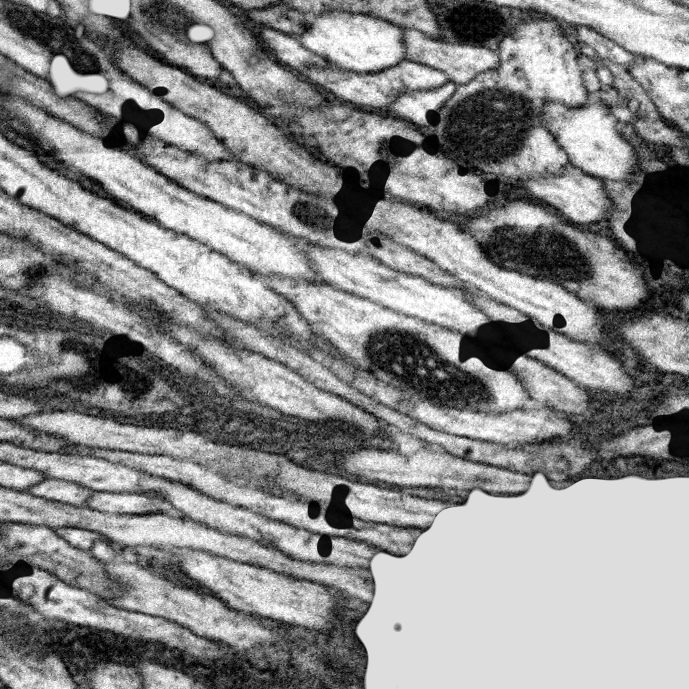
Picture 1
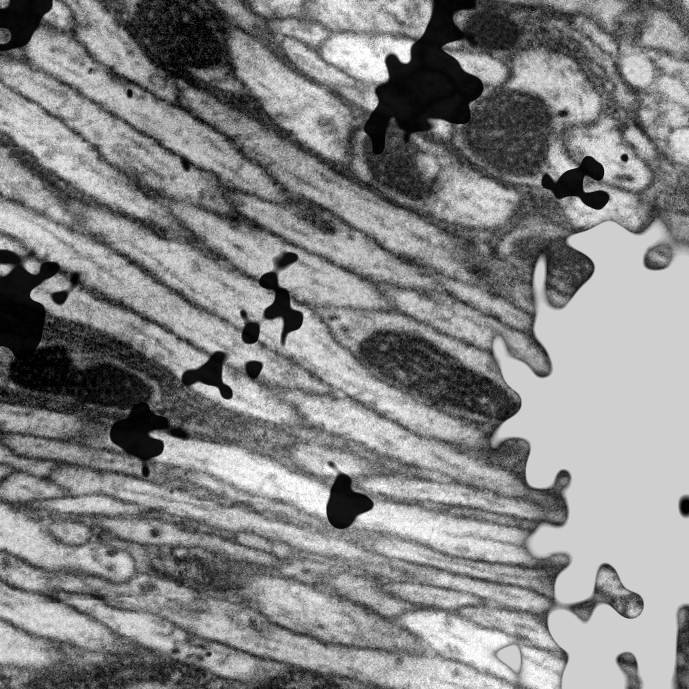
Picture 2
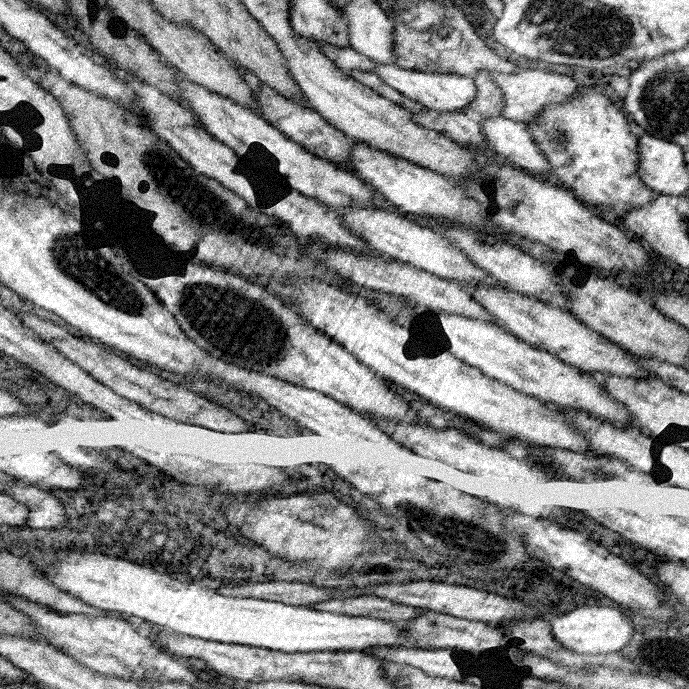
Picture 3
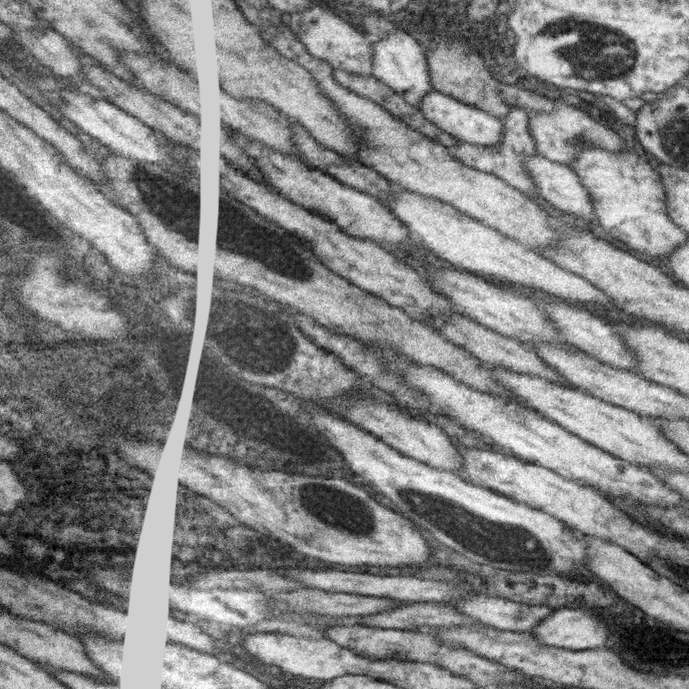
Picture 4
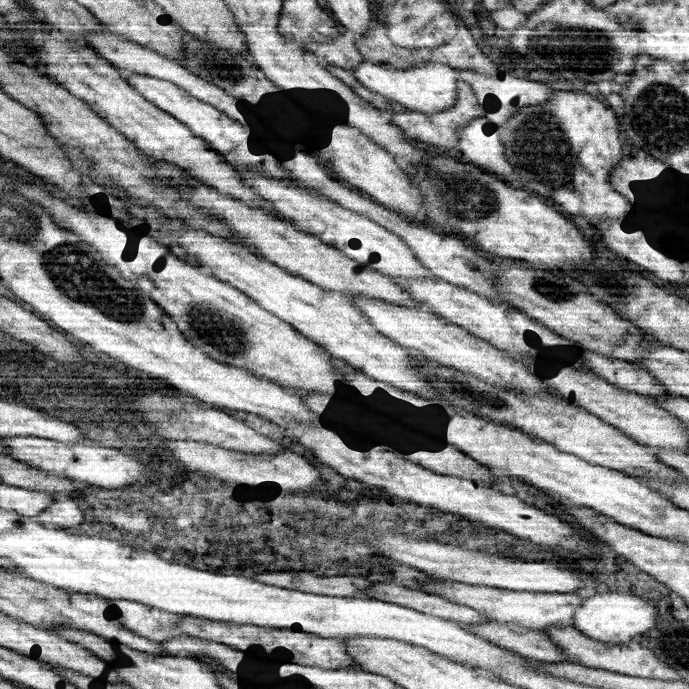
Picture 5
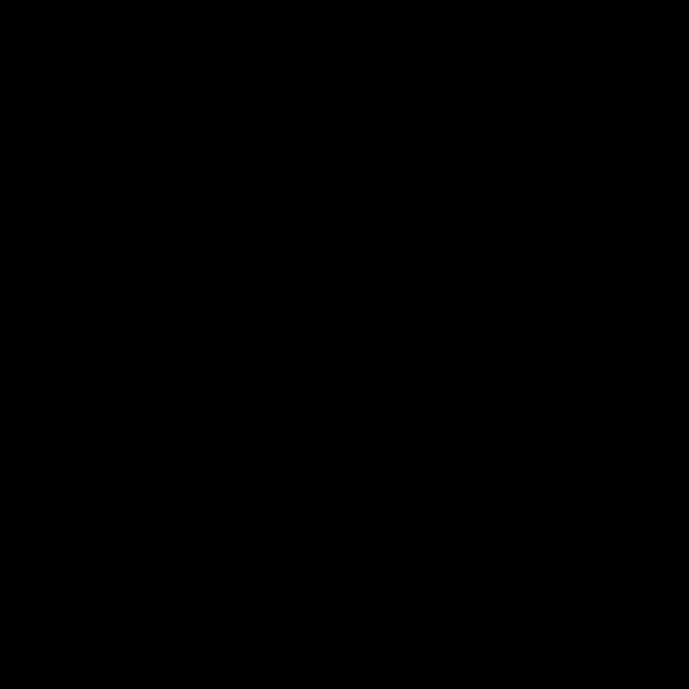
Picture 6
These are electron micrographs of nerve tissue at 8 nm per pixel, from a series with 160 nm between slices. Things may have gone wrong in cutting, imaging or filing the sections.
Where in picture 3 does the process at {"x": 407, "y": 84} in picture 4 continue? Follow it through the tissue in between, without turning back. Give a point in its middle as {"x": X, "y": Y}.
{"x": 371, "y": 30}

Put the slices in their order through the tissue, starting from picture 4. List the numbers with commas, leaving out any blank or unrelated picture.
4, 3, 5, 2, 1

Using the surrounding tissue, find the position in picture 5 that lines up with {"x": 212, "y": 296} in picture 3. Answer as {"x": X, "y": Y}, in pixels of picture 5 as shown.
{"x": 211, "y": 303}

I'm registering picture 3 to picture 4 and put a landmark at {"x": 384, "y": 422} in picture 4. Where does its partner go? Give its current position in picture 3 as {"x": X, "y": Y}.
{"x": 382, "y": 412}

